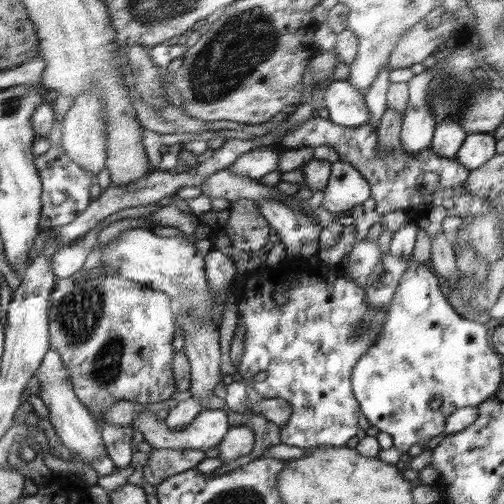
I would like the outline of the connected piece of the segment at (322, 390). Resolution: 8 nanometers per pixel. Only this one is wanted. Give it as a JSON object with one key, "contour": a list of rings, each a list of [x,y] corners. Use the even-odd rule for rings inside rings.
{"contour":[[[211,250],[204,258],[204,266],[206,266],[206,278],[208,279],[208,290],[212,296],[216,296],[214,303],[212,303],[212,319],[215,319],[215,323],[222,324],[222,318],[225,311],[227,295],[233,295],[235,298],[234,306],[237,310],[237,326],[243,324],[245,328],[244,335],[244,353],[242,359],[238,364],[237,371],[242,375],[244,380],[250,381],[252,388],[258,391],[258,394],[264,399],[276,399],[280,400],[284,404],[285,411],[293,411],[294,409],[294,420],[288,421],[288,426],[283,426],[283,420],[280,420],[281,428],[281,442],[289,444],[290,446],[298,446],[304,449],[316,448],[317,446],[333,446],[338,448],[339,446],[346,446],[346,442],[356,436],[358,432],[358,418],[360,418],[360,408],[358,408],[359,402],[356,402],[355,394],[352,394],[354,388],[351,382],[351,376],[357,362],[361,360],[361,356],[364,356],[368,352],[368,349],[374,345],[376,339],[380,336],[380,331],[384,327],[384,320],[386,318],[386,309],[382,308],[370,308],[368,302],[366,302],[366,294],[364,294],[364,288],[359,286],[355,280],[348,280],[344,277],[344,270],[340,264],[325,264],[320,260],[319,256],[315,254],[308,259],[288,259],[280,262],[279,265],[272,267],[272,265],[262,265],[258,270],[252,271],[252,273],[240,273],[236,269],[236,263],[230,259],[227,255],[217,250]],[[290,275],[294,276],[295,281],[291,283]],[[260,372],[266,372],[267,376],[265,380],[260,382],[255,381],[254,377]]]}

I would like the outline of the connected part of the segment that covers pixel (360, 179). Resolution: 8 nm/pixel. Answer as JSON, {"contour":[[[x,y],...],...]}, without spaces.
{"contour":[[[342,160],[331,164],[331,178],[321,202],[333,213],[351,212],[354,206],[371,197],[369,182],[351,164]]]}

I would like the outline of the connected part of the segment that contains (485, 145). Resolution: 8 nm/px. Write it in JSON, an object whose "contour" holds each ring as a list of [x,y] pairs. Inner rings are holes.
{"contour":[[[468,133],[455,159],[469,171],[480,168],[496,154],[496,142],[492,133]]]}

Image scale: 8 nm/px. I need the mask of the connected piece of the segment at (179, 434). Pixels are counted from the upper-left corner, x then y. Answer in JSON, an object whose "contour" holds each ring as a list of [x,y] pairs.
{"contour":[[[202,410],[202,413],[191,422],[190,425],[181,429],[169,429],[165,420],[156,418],[154,412],[142,412],[138,418],[133,420],[133,429],[139,430],[144,437],[144,449],[148,448],[172,448],[172,450],[192,450],[206,451],[209,448],[219,446],[224,435],[230,430],[231,422],[225,410]]]}

